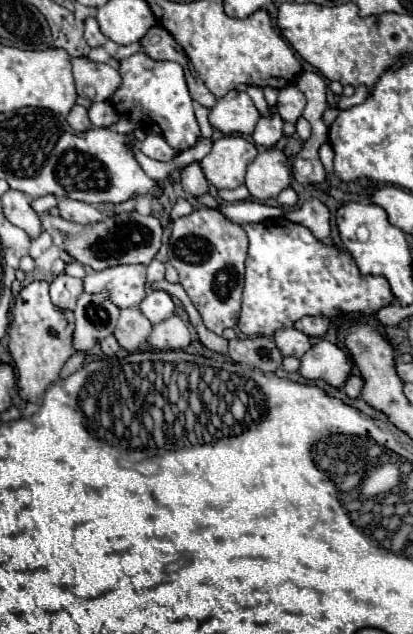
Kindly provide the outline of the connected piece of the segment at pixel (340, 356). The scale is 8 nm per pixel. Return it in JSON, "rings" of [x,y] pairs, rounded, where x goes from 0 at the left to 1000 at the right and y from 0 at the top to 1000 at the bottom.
{"rings":[[[772,535],[724,566],[724,591],[768,601],[782,598],[806,610],[826,610],[850,588],[850,569],[831,550]]]}

